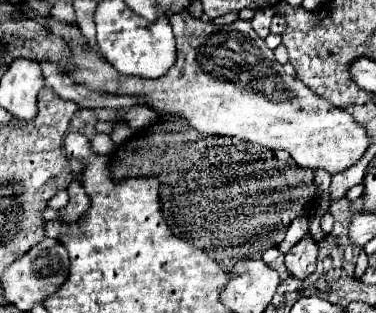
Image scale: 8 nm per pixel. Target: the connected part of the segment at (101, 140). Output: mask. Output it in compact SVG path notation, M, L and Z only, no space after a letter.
M97 133L91 143L93 150L102 155L108 155L114 150L114 143L109 135Z

